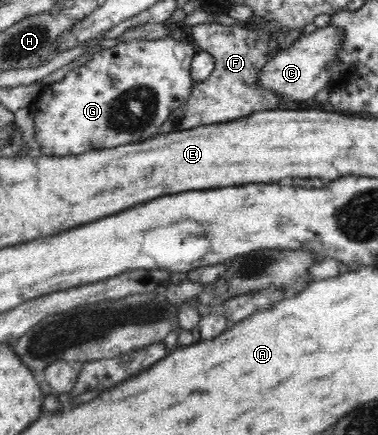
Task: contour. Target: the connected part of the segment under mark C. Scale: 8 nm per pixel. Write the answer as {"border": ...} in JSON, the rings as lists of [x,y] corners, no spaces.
{"border":[[[333,25],[318,28],[310,34],[303,33],[288,48],[280,50],[264,64],[257,75],[257,83],[266,91],[281,95],[284,100],[308,101],[314,98],[318,91],[327,87],[331,76],[329,67],[333,66],[337,60],[342,40],[343,33]]]}

